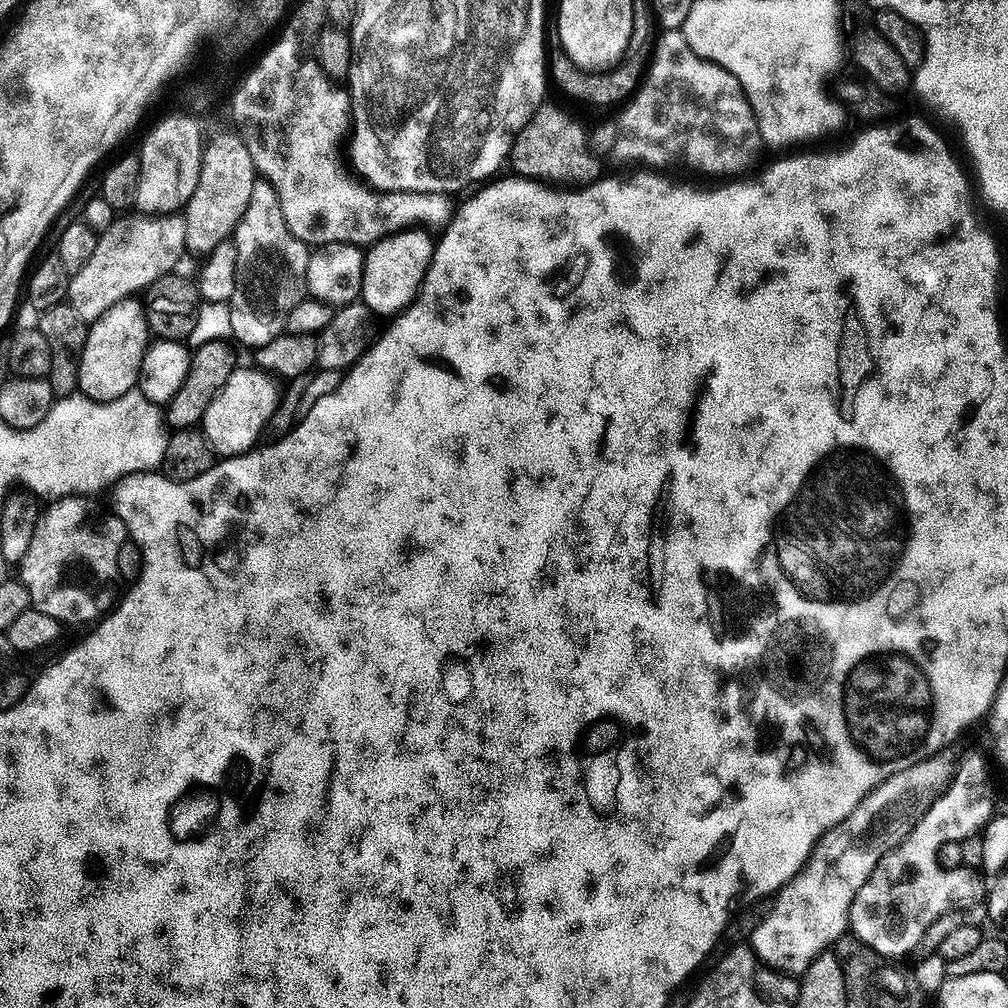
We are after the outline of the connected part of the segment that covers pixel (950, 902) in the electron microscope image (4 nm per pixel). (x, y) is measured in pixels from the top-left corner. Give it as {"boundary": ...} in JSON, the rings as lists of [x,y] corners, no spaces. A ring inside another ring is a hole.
{"boundary":[[[878,862],[878,866],[874,866],[870,878],[866,878],[862,890],[858,890],[850,906],[848,927],[851,935],[855,936],[861,945],[865,944],[869,948],[867,949],[869,953],[877,952],[880,956],[904,956],[907,952],[915,951],[923,940],[927,927],[940,915],[974,906],[985,899],[986,884],[984,880],[980,881],[979,875],[981,876],[979,871],[965,866],[943,868],[940,872],[936,872],[936,876],[928,872],[928,880],[904,880],[904,876],[900,876],[900,880],[896,880],[896,876],[888,880],[888,868],[884,868],[884,864]]]}

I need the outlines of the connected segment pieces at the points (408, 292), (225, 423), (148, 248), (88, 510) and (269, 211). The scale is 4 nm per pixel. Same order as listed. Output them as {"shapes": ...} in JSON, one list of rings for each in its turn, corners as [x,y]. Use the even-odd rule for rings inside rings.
{"shapes":[[[[417,227],[409,228],[378,241],[363,253],[364,269],[360,295],[363,304],[377,317],[395,317],[411,306],[412,301],[416,299],[432,261],[434,240],[428,236],[431,235],[427,231]]],[[[237,366],[230,378],[226,378],[226,386],[222,386],[214,402],[206,406],[202,421],[203,434],[217,457],[240,456],[243,452],[251,452],[257,447],[259,440],[256,439],[265,435],[270,418],[280,400],[281,389],[276,388],[275,383],[277,384],[277,381],[269,373],[255,366]]],[[[183,215],[121,216],[124,217],[121,220],[120,217],[113,219],[111,226],[97,235],[90,262],[86,262],[82,270],[71,273],[68,281],[66,303],[85,322],[102,318],[102,314],[106,314],[110,306],[143,293],[158,278],[169,275],[175,269],[172,267],[179,262],[180,255],[185,255],[186,228]]],[[[73,494],[53,499],[48,509],[38,515],[38,526],[34,526],[34,538],[18,565],[18,578],[26,586],[32,599],[32,607],[50,614],[61,625],[88,624],[99,621],[113,607],[112,579],[120,575],[118,570],[118,550],[129,539],[126,526],[115,512],[107,507],[99,508],[94,499],[84,494]]],[[[262,179],[255,181],[249,205],[246,206],[245,213],[235,228],[234,241],[237,248],[236,281],[233,296],[227,301],[230,310],[231,339],[237,345],[245,344],[249,350],[255,350],[278,338],[286,329],[286,318],[290,310],[294,310],[298,302],[305,300],[310,248],[298,238],[294,238],[294,234],[290,234],[286,218],[282,218],[282,206],[278,206],[278,194],[274,194],[272,187]]]]}

